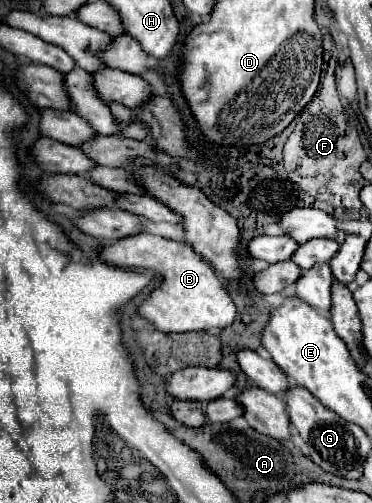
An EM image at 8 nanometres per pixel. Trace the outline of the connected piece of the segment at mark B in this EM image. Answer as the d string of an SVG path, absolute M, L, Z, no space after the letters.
M141 233L135 237L127 237L105 245L101 251L103 261L119 265L119 267L141 267L151 269L163 275L163 283L157 291L153 291L145 303L139 307L139 315L149 319L157 329L169 333L183 331L203 331L213 327L229 327L237 315L235 303L231 301L225 285L215 275L213 267L193 251L191 245L181 241L165 239L159 235Z

